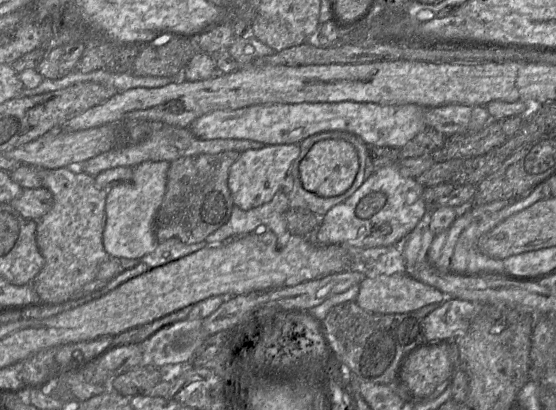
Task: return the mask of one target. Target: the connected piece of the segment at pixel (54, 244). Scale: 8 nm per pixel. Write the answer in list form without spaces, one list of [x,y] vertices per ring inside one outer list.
[[[59,168],[40,170],[42,187],[48,189],[53,196],[51,210],[37,221],[36,243],[44,258],[44,266],[31,282],[36,299],[56,304],[73,299],[73,294],[85,284],[96,279],[100,265],[106,261],[108,254],[102,242],[106,222],[105,203],[107,191],[95,184],[94,177],[80,171],[80,168]]]

